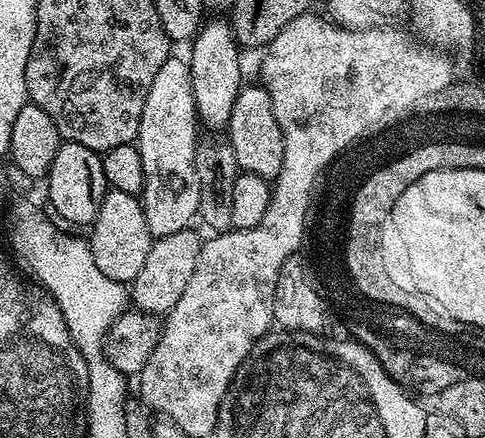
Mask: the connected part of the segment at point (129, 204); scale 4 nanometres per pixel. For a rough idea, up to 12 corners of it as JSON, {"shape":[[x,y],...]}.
{"shape":[[107,189],[88,241],[108,280],[133,283],[152,241],[141,201]]}

